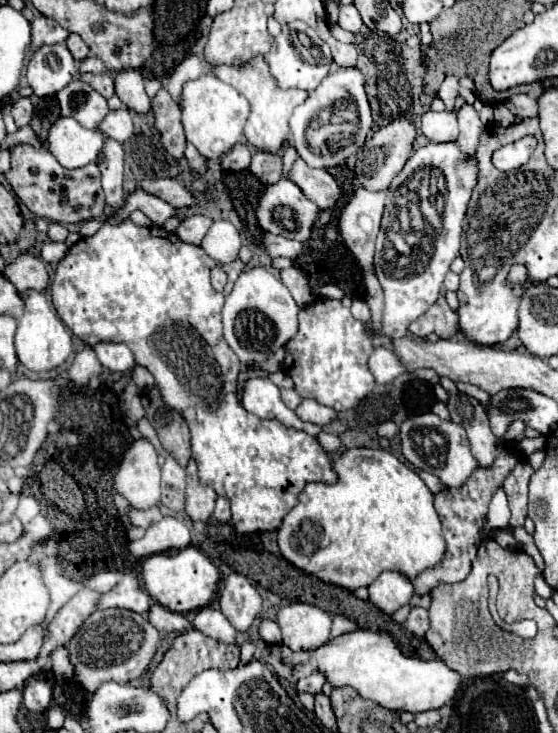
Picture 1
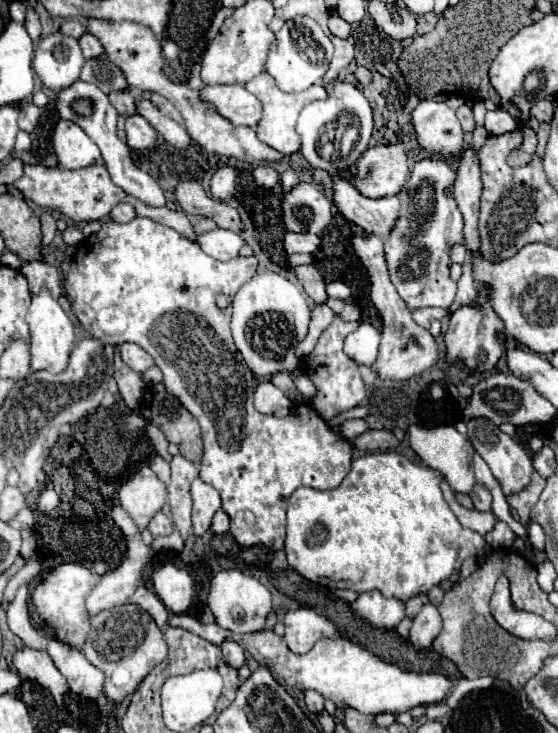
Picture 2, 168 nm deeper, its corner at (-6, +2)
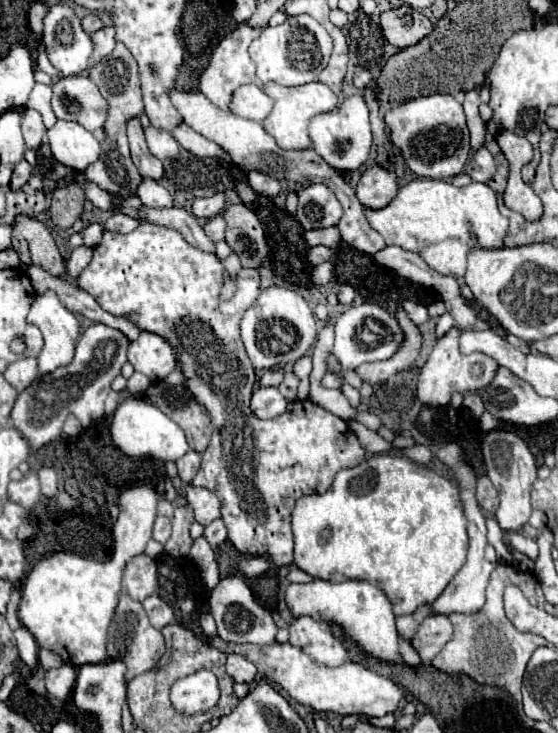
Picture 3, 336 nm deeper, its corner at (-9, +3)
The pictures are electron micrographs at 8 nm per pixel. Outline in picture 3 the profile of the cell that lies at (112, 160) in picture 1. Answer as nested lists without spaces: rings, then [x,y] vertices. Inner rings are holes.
[[[114,213],[106,223],[104,223],[104,229],[106,231],[114,231],[114,233],[130,233],[138,227],[138,221],[124,215],[124,213]]]

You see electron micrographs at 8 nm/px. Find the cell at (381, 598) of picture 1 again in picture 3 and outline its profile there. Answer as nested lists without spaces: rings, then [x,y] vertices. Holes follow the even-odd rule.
[[[314,579],[310,583],[290,583],[286,589],[286,605],[294,617],[310,615],[322,623],[336,623],[342,627],[344,635],[362,647],[362,653],[384,661],[384,663],[402,663],[398,651],[398,633],[396,617],[386,593],[366,581],[326,581]]]

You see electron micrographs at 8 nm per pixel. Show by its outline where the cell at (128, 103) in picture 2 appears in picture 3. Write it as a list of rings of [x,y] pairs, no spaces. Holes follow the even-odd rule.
[[[140,119],[128,121],[128,141],[130,141],[130,151],[132,151],[132,161],[134,161],[136,169],[140,171],[140,175],[146,179],[154,179],[154,181],[162,179],[162,175],[164,175],[162,161],[156,159],[148,151],[144,131],[140,127]]]

